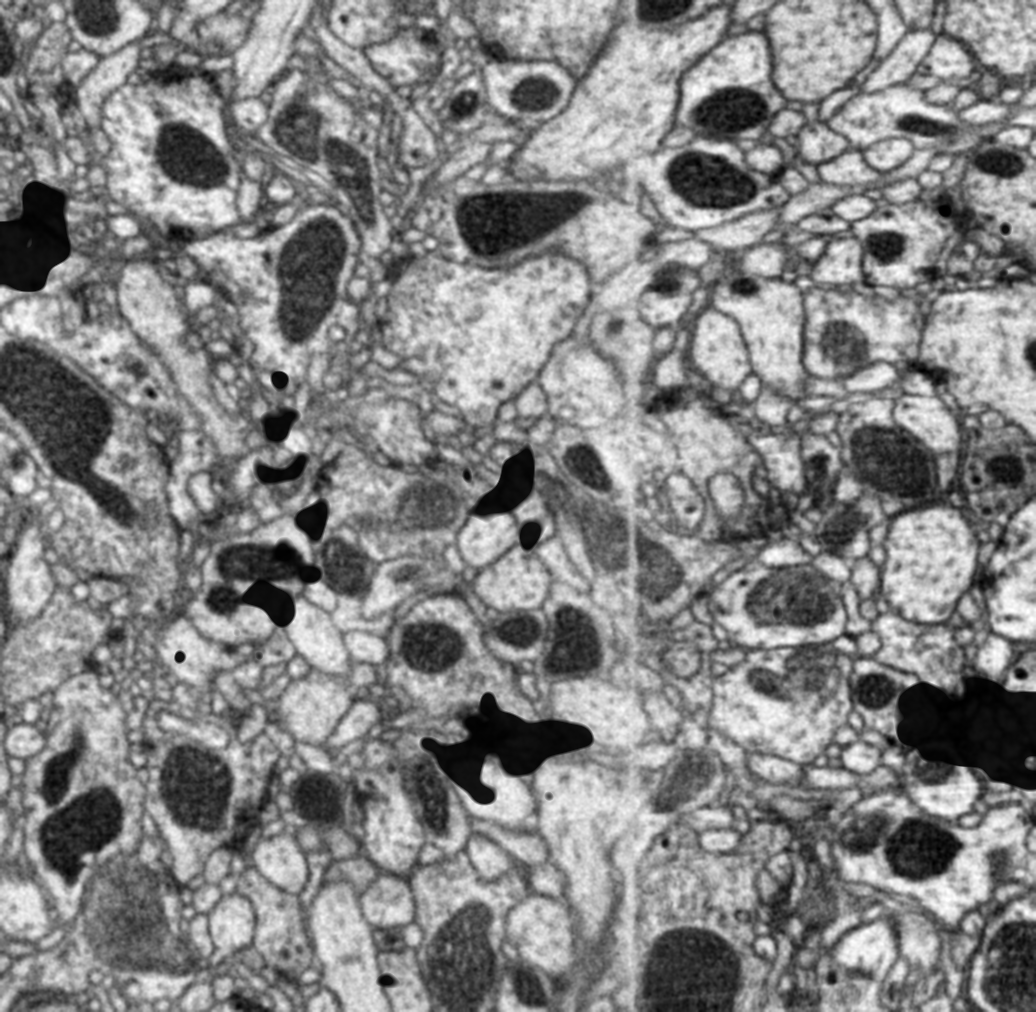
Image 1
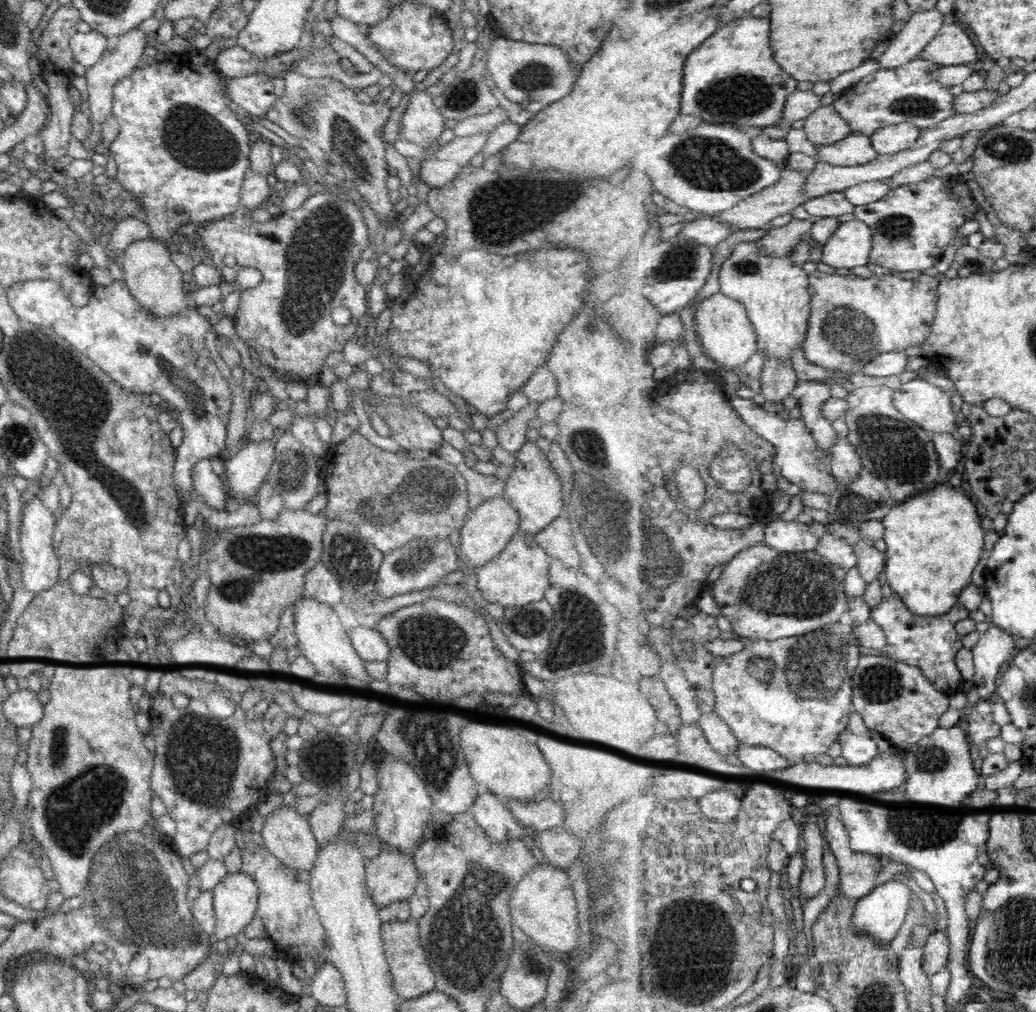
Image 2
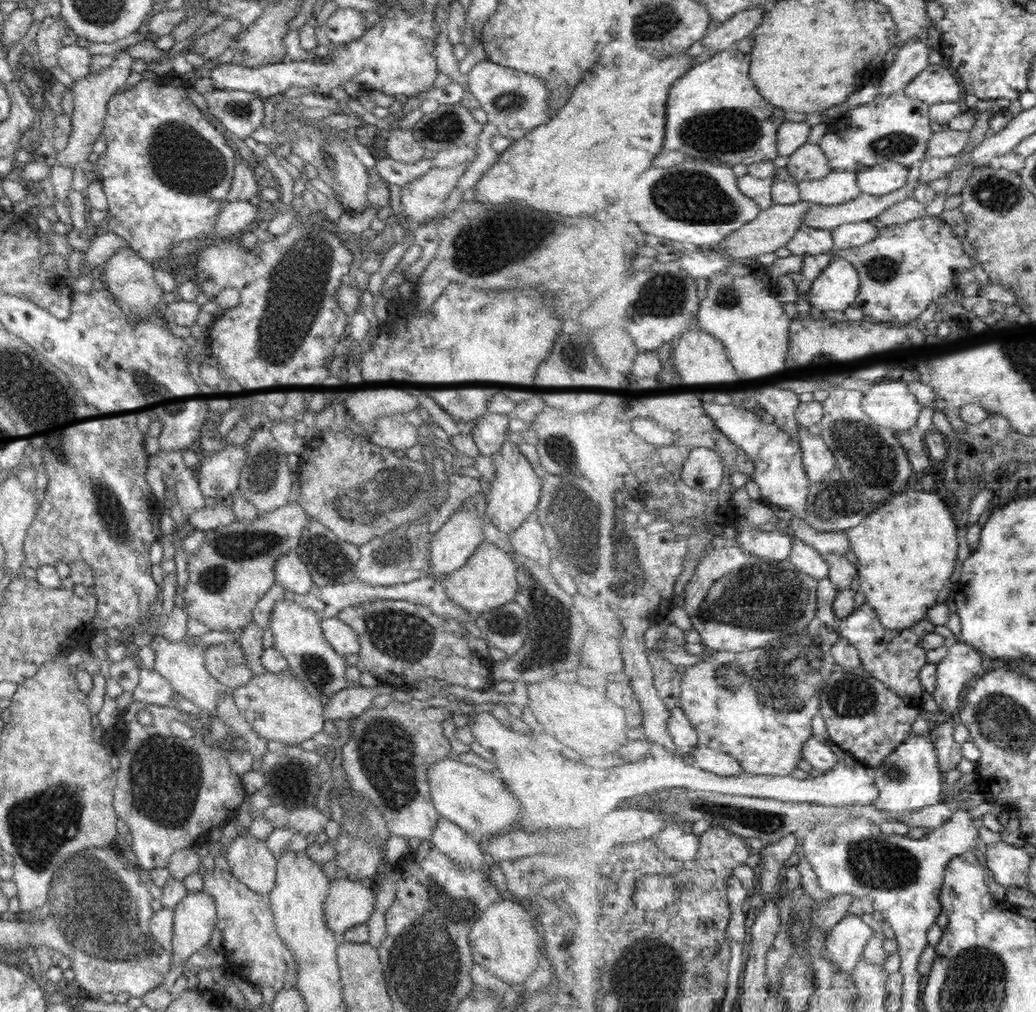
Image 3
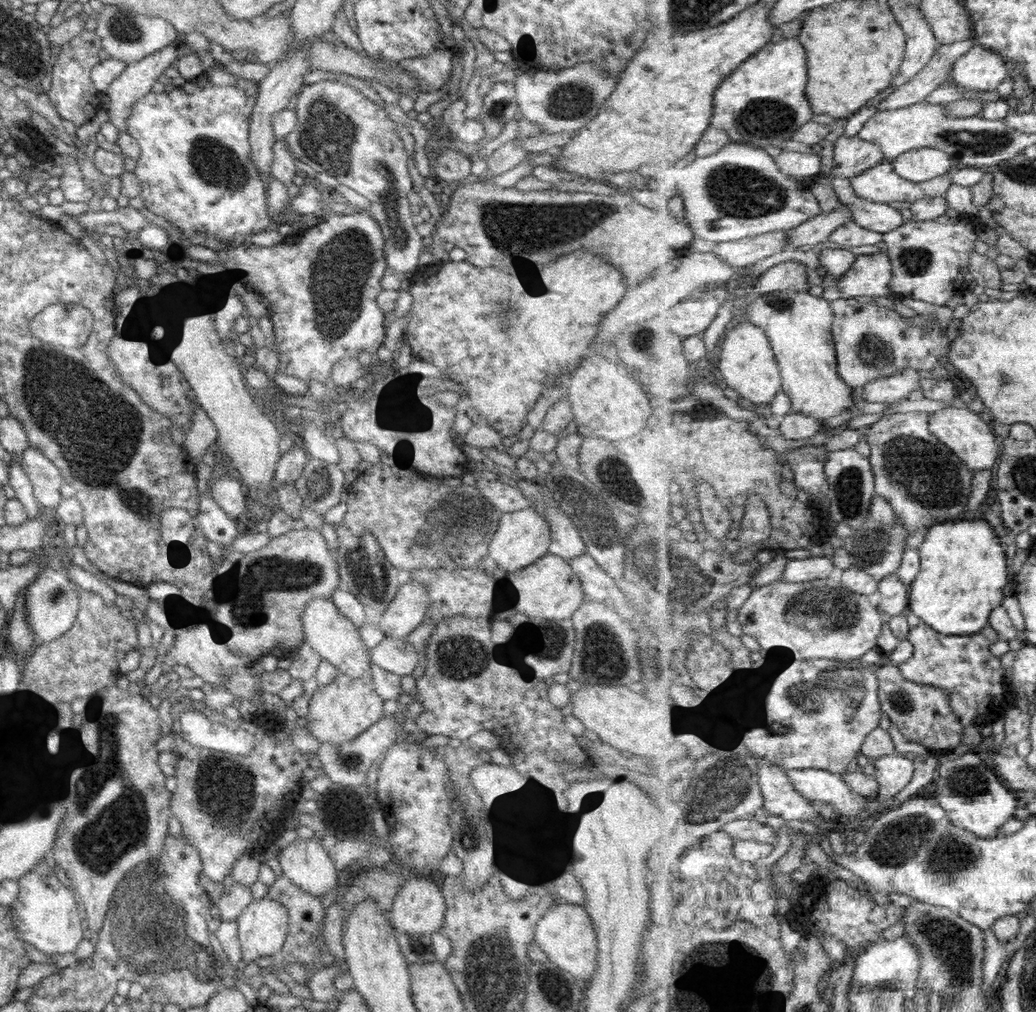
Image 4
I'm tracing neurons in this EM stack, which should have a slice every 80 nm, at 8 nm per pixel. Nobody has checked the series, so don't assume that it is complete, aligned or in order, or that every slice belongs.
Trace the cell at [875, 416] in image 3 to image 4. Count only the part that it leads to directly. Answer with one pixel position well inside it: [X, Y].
[970, 437]

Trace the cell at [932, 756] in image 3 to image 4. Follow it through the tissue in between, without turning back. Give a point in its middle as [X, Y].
[976, 799]

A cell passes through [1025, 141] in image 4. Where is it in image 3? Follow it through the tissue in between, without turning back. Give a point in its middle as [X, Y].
[896, 129]

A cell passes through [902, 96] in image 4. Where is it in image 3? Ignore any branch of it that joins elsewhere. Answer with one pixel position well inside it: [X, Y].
[914, 59]

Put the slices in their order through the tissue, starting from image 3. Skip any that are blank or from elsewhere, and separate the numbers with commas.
3, 2, 1, 4

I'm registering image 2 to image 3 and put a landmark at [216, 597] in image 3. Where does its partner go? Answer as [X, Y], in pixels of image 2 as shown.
[247, 605]

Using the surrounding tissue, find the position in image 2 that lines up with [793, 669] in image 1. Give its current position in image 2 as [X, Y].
[794, 662]

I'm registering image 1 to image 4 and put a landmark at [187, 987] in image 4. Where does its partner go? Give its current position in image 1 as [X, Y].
[156, 976]

